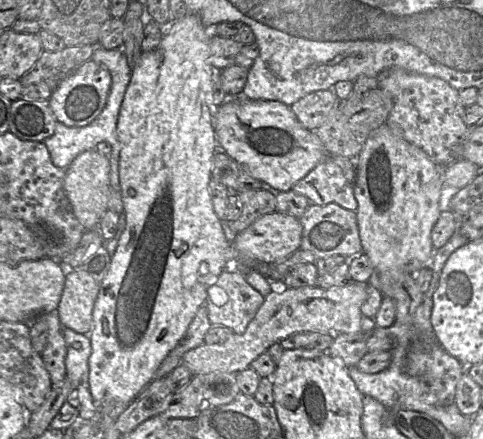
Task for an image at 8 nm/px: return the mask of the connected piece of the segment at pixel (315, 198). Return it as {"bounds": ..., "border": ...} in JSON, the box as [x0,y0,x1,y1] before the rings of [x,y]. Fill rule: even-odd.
{"bounds":[292,156,358,212],"border":[[[327,156],[298,181],[292,190],[304,195],[310,203],[316,205],[335,203],[356,212],[358,203],[354,195],[355,179],[355,159]]]}

